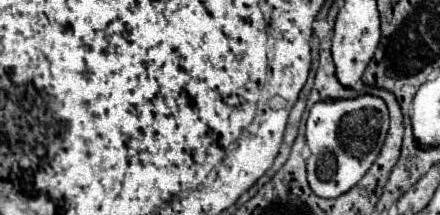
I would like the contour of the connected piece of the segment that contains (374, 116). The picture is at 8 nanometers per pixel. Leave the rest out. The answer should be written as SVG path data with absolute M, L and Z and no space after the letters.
M366 95L354 101L314 103L306 121L306 141L312 151L306 165L306 177L314 195L334 199L356 187L378 157L386 139L388 123L388 109L384 101L376 97Z

